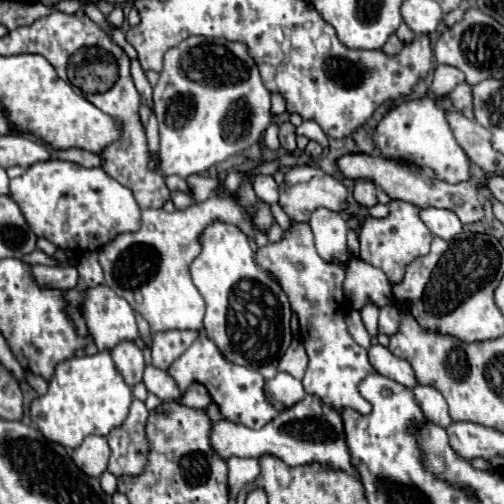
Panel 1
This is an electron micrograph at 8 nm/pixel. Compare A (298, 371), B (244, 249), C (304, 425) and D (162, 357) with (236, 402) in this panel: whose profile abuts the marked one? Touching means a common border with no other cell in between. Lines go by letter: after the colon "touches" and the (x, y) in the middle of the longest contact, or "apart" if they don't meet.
A: apart
B: touches (232, 361)
C: touches (250, 427)
D: touches (184, 351)

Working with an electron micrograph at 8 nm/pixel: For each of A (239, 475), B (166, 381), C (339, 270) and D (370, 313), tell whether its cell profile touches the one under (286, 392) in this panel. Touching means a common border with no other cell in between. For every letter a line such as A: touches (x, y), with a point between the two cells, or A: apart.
A: apart
B: apart
C: touches (303, 388)
D: apart

